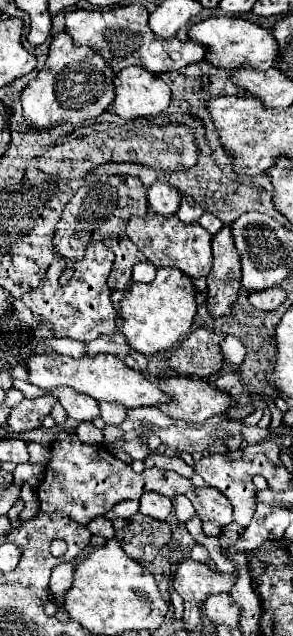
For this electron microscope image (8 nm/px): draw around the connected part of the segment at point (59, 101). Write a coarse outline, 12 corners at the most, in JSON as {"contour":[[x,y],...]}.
{"contour":[[69,33],[21,91],[39,129],[99,117],[113,71]]}

